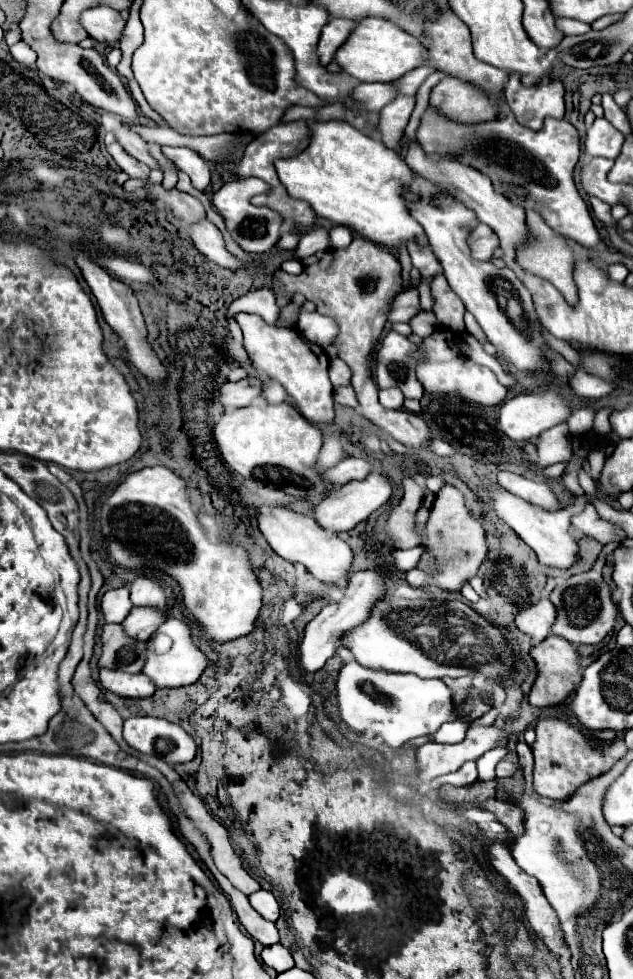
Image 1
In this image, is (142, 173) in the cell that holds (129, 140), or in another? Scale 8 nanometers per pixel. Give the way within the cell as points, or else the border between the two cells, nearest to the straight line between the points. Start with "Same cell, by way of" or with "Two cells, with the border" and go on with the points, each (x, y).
Two cells, with the border (116, 142), (117, 145), (120, 145), (131, 157), (136, 158), (136, 160), (139, 160), (144, 164), (147, 164), (151, 169)

